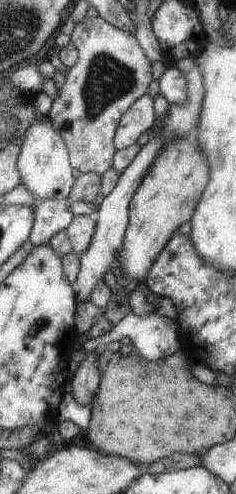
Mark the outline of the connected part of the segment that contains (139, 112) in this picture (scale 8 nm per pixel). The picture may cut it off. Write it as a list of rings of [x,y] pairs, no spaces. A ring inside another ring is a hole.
[[[145,93],[129,105],[120,118],[120,124],[113,138],[116,150],[125,150],[128,146],[133,145],[145,130],[149,130],[155,120],[152,104],[151,96]]]

